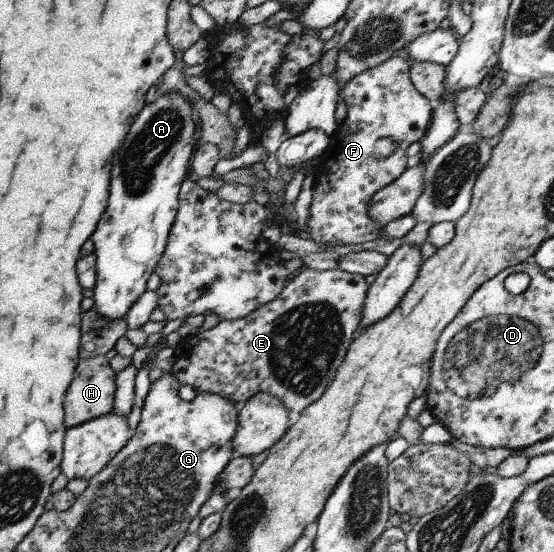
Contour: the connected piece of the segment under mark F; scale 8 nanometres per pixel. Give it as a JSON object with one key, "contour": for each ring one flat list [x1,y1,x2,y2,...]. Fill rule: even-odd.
{"contour":[[393,56,353,77,340,92,347,114,345,119,338,121,337,130,331,135,328,151,314,167,314,189,305,214,305,234,316,243,363,244,382,237,383,227,377,224,368,212,371,199,382,188,393,184,408,169,411,161,407,158,407,148,427,134,434,115,430,100,413,86,410,67,409,61],[379,139,389,139,397,144,388,157,378,158,374,155]]}

